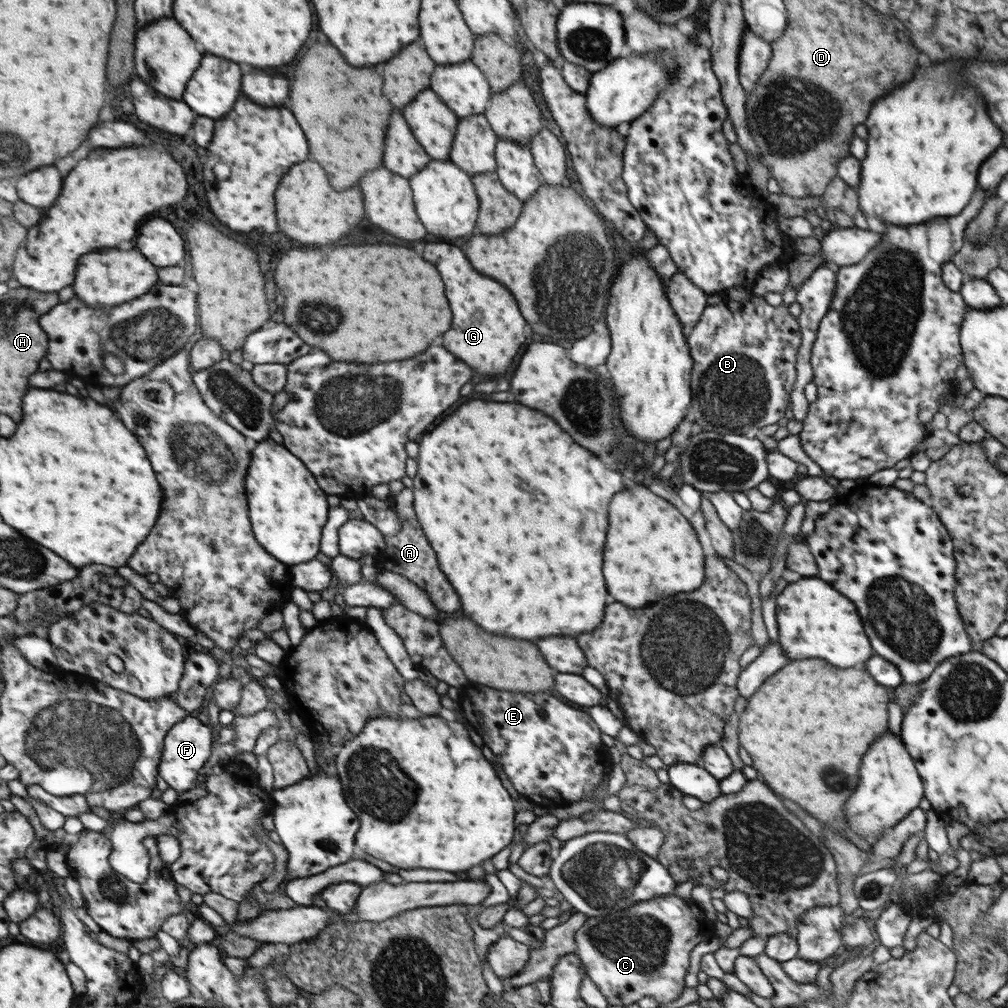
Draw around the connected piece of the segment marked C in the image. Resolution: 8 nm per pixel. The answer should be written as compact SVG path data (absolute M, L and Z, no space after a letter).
M675 895L657 896L609 914L599 913L601 916L586 917L585 922L573 933L574 954L580 957L586 976L593 981L606 1002L613 1006L625 1007L642 996L653 997L658 1006L675 1000L683 990L683 976L691 948L713 936L713 924L705 920L699 908L691 906L691 902L681 902Z

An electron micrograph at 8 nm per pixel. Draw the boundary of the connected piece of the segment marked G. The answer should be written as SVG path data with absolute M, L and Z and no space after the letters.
M425 244L425 260L433 260L445 276L445 288L449 288L449 304L453 304L453 328L445 332L443 344L461 356L465 364L473 364L479 374L501 374L511 364L513 356L525 342L525 322L517 310L513 296L487 276L475 272L463 252L449 244Z

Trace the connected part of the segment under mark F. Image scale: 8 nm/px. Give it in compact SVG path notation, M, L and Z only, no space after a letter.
M195 714L185 717L180 723L172 728L165 740L165 750L161 761L161 776L170 786L181 793L195 788L195 780L199 776L199 770L207 764L211 758L213 741L216 732L208 725L203 724Z

